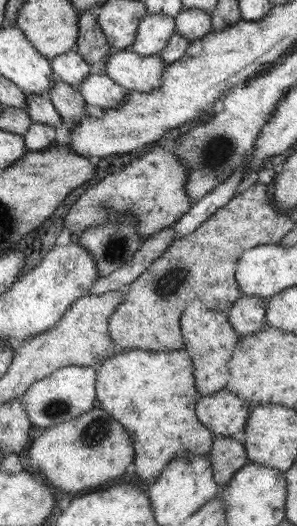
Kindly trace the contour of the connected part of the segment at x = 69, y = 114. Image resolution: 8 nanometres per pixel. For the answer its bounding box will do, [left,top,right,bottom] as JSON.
[48,80,89,124]

